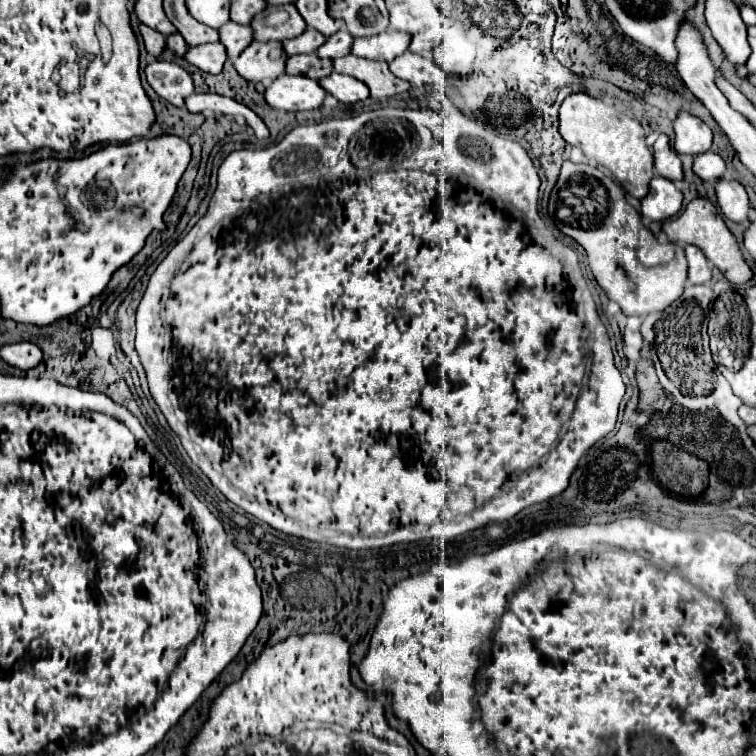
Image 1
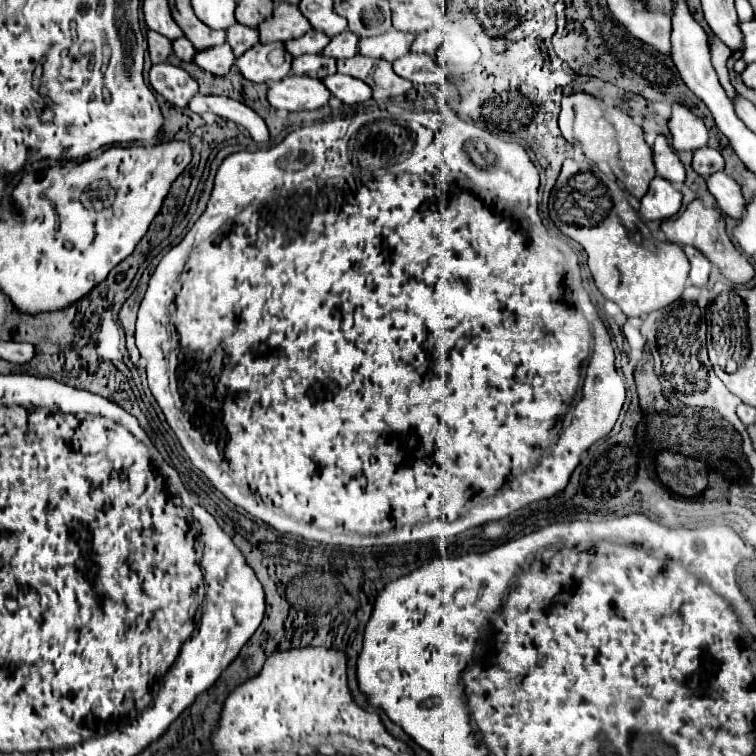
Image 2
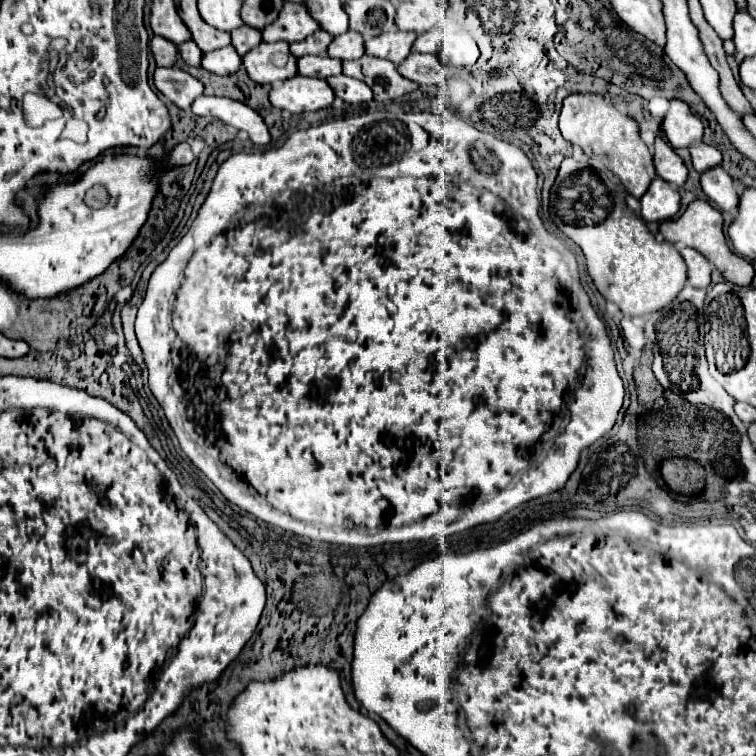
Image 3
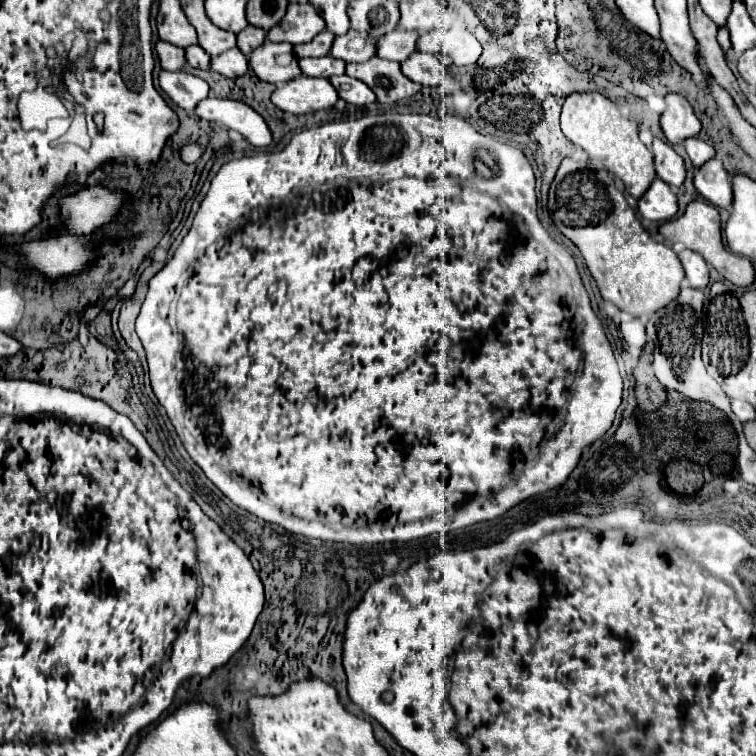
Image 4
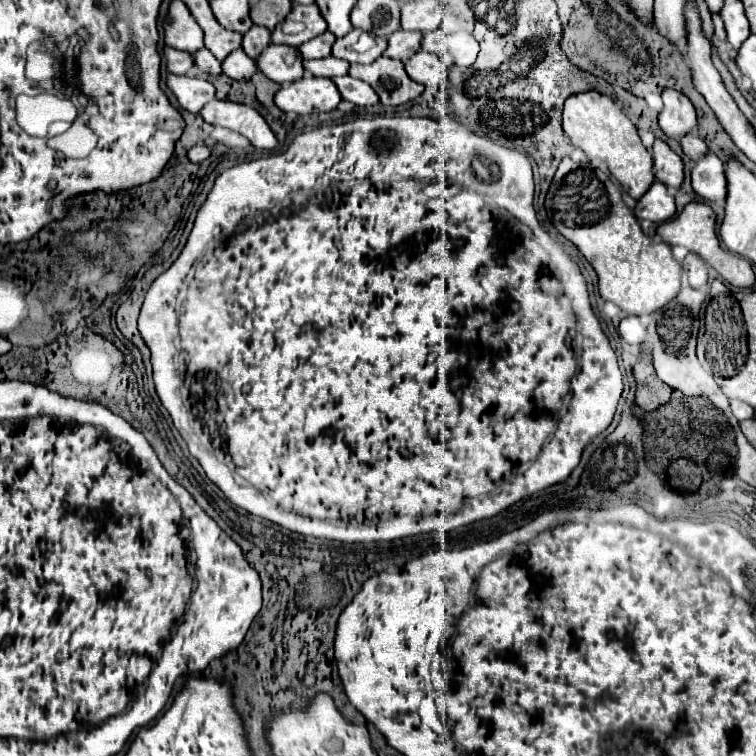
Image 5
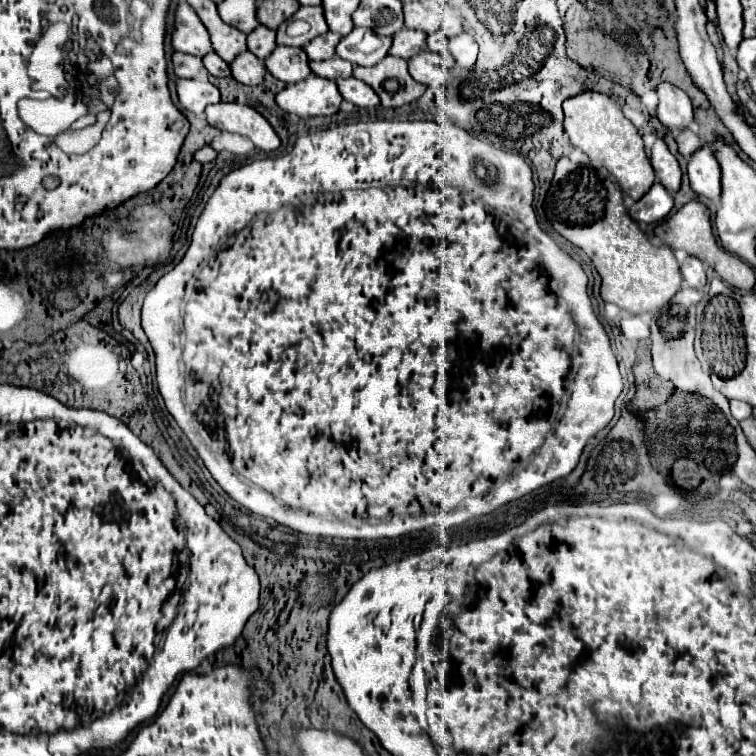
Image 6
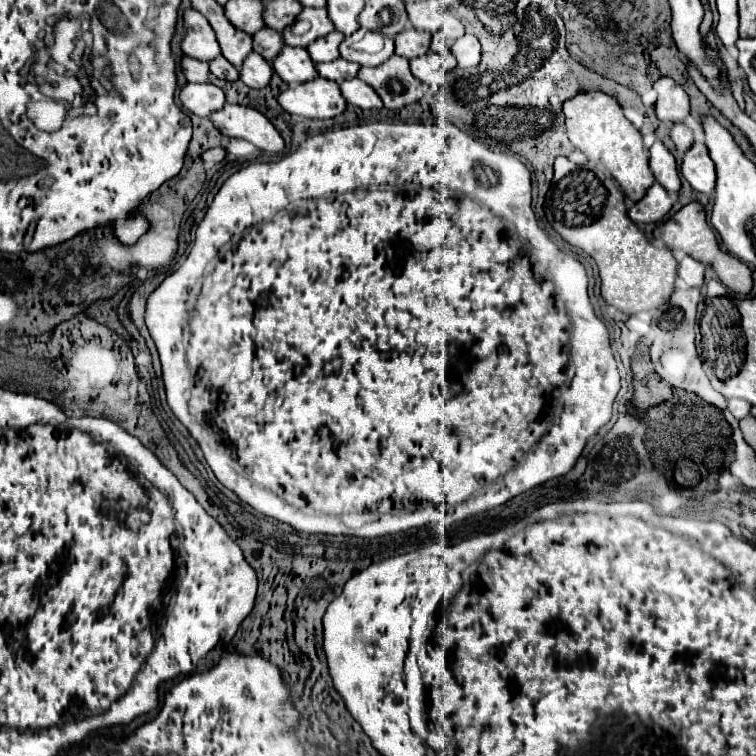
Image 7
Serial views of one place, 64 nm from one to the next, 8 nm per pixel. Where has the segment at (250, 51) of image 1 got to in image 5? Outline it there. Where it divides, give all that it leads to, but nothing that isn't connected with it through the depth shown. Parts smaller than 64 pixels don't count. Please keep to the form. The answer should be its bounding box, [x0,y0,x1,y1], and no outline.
[256,44,304,82]

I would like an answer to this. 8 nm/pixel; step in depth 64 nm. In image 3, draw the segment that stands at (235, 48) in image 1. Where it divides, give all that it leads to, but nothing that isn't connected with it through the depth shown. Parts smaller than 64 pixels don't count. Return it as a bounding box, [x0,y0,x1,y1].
[230,26,262,56]

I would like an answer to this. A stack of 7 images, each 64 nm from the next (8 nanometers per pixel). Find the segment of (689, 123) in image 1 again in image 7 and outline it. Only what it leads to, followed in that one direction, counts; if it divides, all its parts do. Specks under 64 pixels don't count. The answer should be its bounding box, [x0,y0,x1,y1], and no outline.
[654,78,690,124]

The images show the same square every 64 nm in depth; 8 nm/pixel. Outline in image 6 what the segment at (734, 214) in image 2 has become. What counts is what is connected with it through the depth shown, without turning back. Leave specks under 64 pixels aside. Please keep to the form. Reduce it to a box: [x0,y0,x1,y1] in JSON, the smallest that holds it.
[688,144,722,202]

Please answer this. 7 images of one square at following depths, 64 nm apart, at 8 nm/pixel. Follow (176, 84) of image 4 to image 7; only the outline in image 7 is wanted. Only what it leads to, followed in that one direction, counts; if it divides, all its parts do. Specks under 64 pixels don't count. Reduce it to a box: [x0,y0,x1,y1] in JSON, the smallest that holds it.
[180,82,226,116]

